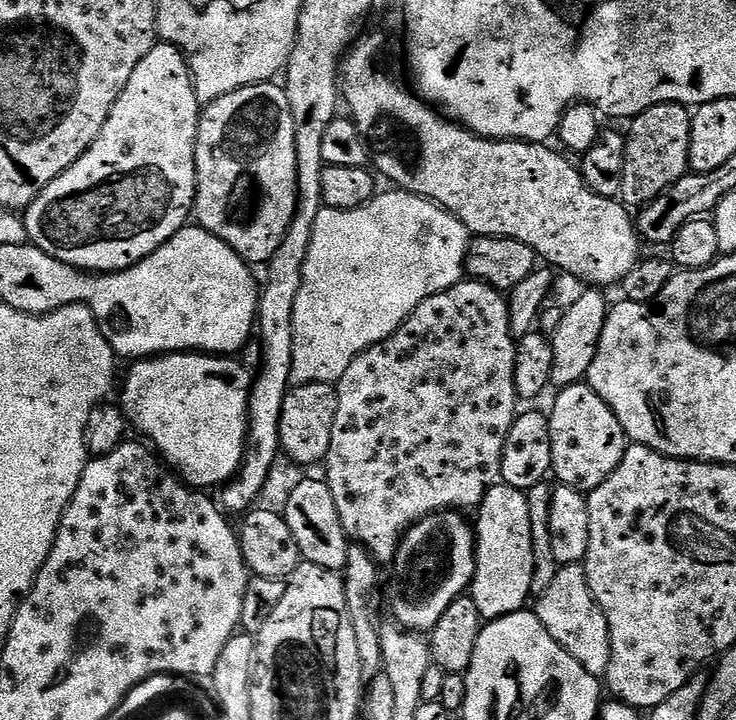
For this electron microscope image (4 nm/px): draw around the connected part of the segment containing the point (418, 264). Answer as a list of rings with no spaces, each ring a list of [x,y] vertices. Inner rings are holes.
[[[391,190],[392,192],[381,191],[373,196],[369,204],[361,209],[351,208],[350,210],[334,210],[324,208],[318,214],[318,222],[314,224],[314,238],[310,240],[310,254],[306,254],[306,266],[302,274],[302,290],[298,292],[298,302],[294,306],[294,362],[292,363],[292,384],[323,384],[335,385],[350,370],[350,362],[358,358],[376,344],[382,343],[390,338],[410,318],[410,314],[426,298],[434,298],[434,294],[442,294],[450,290],[466,276],[466,265],[470,255],[470,233],[461,220],[454,218],[445,208],[440,208],[434,201],[427,200],[421,196],[415,196],[413,192],[403,190]],[[360,215],[364,215],[364,248],[360,245]]]

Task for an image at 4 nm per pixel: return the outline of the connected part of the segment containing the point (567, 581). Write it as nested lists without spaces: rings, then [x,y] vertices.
[[[583,563],[557,567],[554,582],[550,582],[550,590],[539,593],[537,600],[540,601],[534,605],[536,617],[542,626],[546,626],[550,638],[554,638],[554,642],[569,652],[591,676],[607,677],[612,661],[610,626],[606,622],[606,614],[590,590]]]

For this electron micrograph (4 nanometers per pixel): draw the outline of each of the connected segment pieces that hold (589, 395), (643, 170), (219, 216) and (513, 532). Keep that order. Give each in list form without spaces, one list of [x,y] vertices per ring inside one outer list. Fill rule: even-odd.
[[[587,383],[572,384],[568,388],[559,389],[555,394],[556,401],[553,402],[552,412],[550,411],[548,416],[552,439],[552,472],[560,479],[559,483],[563,487],[574,488],[587,494],[605,484],[610,474],[614,474],[614,470],[626,454],[630,441],[610,406],[606,406],[606,402],[602,402],[602,398],[598,398],[598,394],[589,388]]]
[[[659,104],[646,109],[631,124],[632,129],[626,132],[624,142],[626,170],[622,174],[619,199],[629,209],[640,210],[653,204],[663,192],[674,186],[674,182],[688,175],[692,112],[683,104]]]
[[[279,83],[251,84],[218,98],[201,111],[200,125],[196,135],[196,203],[194,205],[194,216],[195,219],[200,219],[197,220],[199,227],[205,228],[210,234],[214,234],[222,242],[229,244],[242,259],[248,261],[249,265],[267,265],[272,255],[278,250],[278,246],[282,246],[282,238],[286,238],[288,227],[296,213],[297,166],[298,158],[296,157],[296,143],[294,142],[294,114],[290,110],[290,98],[286,98],[284,89]]]
[[[498,482],[484,496],[478,509],[480,521],[475,521],[476,573],[472,579],[470,595],[478,614],[485,621],[497,620],[521,611],[533,595],[534,538],[530,524],[530,506],[521,489]]]

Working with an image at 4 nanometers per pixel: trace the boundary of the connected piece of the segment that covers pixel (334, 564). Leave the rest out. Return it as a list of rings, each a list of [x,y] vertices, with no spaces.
[[[323,479],[304,480],[292,488],[288,501],[282,507],[282,515],[298,541],[301,557],[314,566],[322,566],[331,572],[343,573],[347,566],[350,541],[342,526],[338,506],[334,506],[334,494]]]

